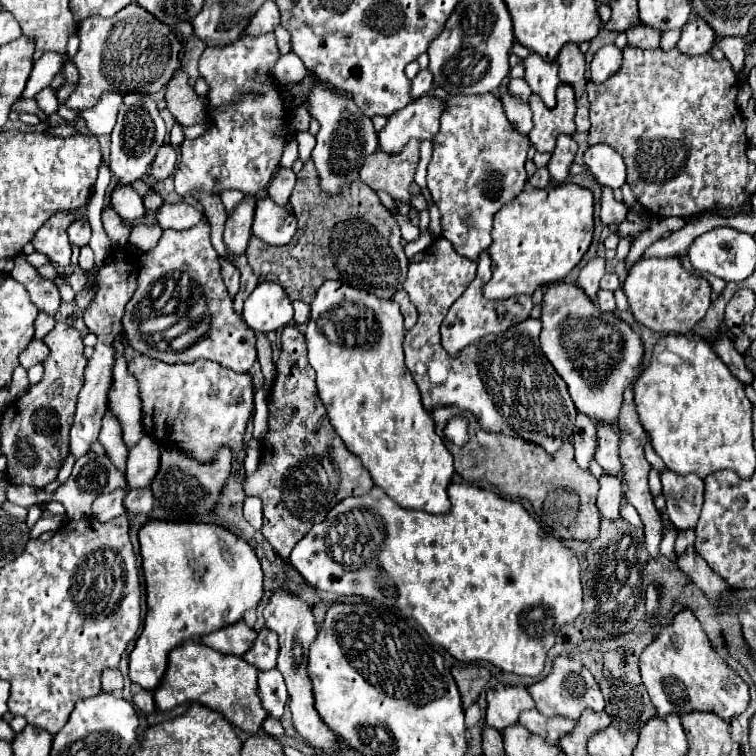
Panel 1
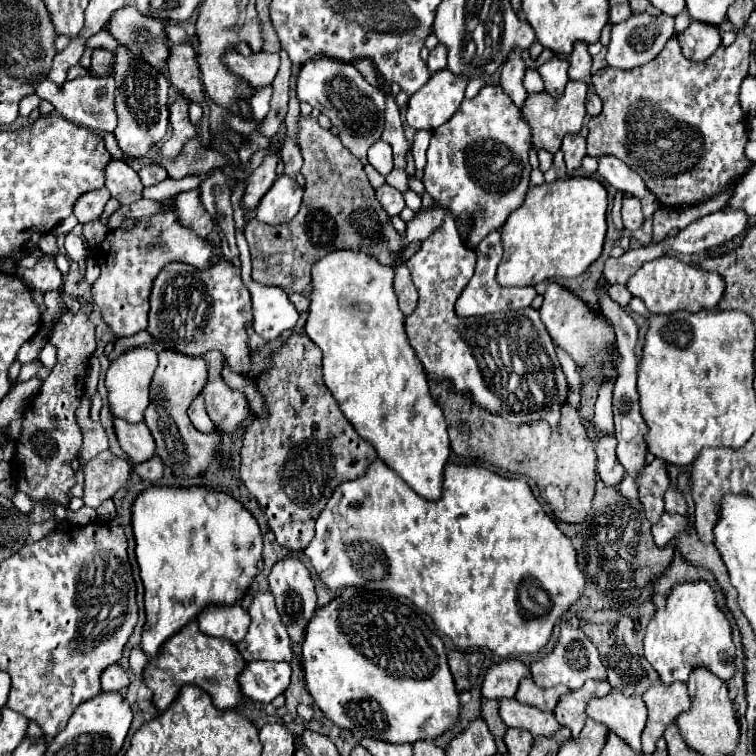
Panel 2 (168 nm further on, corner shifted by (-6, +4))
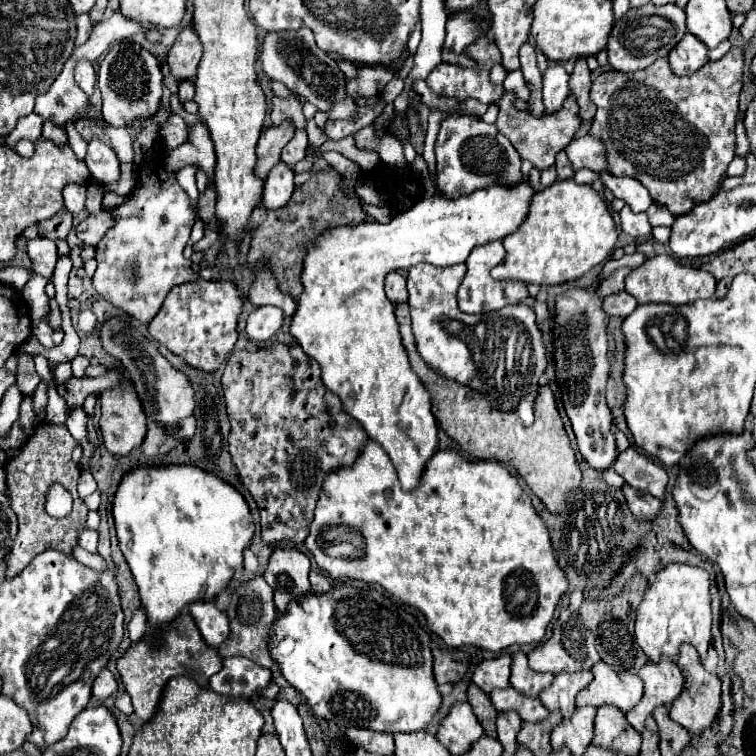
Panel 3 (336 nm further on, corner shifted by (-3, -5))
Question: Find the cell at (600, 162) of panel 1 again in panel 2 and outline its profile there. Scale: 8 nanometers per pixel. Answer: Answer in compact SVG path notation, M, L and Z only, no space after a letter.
M600 157L598 159L598 173L604 181L608 181L614 189L628 193L632 197L638 197L642 201L642 209L646 217L652 217L652 213L658 209L656 197L652 191L644 185L642 177L632 171L626 163L622 163L616 157Z

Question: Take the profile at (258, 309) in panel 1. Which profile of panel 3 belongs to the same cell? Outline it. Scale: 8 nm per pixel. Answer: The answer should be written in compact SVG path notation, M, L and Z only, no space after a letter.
M259 306L247 318L247 336L253 342L269 340L283 326L283 310L275 306Z

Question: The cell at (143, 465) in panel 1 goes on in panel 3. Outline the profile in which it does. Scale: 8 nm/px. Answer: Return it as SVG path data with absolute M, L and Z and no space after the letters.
M129 382L129 386L117 386L113 390L107 390L101 394L101 434L103 434L103 442L105 448L115 454L115 456L127 456L135 446L139 446L145 440L147 434L147 420L145 420L145 412L141 408L141 402Z

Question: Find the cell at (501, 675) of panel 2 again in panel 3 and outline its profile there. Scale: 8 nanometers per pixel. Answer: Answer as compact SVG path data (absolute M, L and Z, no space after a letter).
M503 654L493 660L483 660L473 672L473 682L485 694L491 694L495 688L509 686L509 676L511 676L511 656Z

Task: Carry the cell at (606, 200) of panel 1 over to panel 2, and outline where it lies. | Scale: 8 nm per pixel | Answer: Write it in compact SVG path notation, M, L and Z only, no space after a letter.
M624 197L622 201L622 221L624 227L630 231L636 231L644 225L644 213L640 207L640 201L636 201L636 197Z

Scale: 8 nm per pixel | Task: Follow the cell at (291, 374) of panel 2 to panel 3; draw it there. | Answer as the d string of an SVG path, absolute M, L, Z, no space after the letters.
M275 342L257 352L231 352L221 384L231 420L229 452L241 482L257 502L261 514L261 538L267 544L289 542L291 546L299 546L309 536L313 510L325 478L339 468L353 466L369 438L359 422L343 412L341 400L325 388L319 364L309 358L299 344L287 346Z

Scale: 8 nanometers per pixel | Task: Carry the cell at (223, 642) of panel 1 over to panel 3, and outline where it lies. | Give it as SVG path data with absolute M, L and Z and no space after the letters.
M193 602L193 606L189 606L189 612L203 640L211 648L217 648L221 642L225 642L225 636L229 636L229 618L215 606L215 602Z

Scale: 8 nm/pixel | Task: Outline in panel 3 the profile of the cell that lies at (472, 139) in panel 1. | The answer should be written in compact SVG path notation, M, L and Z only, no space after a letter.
M457 114L447 116L441 122L441 130L435 142L435 156L437 156L437 190L441 196L449 200L493 184L505 184L513 188L523 182L521 156L517 154L513 144L497 130L497 126L483 122L483 118Z

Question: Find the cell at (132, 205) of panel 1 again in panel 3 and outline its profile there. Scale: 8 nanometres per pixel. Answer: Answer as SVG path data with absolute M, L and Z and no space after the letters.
M101 140L89 142L85 164L87 164L95 182L99 182L103 186L111 186L111 184L119 182L119 176L121 176L119 160L117 160L115 152Z

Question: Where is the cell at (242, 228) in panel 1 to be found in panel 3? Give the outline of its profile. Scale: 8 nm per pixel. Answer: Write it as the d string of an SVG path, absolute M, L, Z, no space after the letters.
M285 122L283 126L269 126L261 132L259 144L257 144L257 164L255 164L255 172L257 178L265 180L269 176L269 170L281 162L281 148L293 138L295 130L289 122Z

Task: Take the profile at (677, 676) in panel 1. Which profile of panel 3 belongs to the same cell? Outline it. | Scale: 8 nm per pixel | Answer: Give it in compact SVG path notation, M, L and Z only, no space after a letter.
M671 564L661 570L657 574L657 582L649 584L637 608L635 636L649 662L659 662L663 656L669 660L677 660L679 648L683 644L695 646L703 662L713 644L709 574L703 568L687 564Z

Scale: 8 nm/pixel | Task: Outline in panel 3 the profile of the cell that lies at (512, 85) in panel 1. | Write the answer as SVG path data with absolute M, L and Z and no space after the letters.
M508 72L505 80L503 81L504 90L517 92L517 96L523 100L523 102L527 102L529 100L529 90L527 90L526 81L523 77L522 72Z

